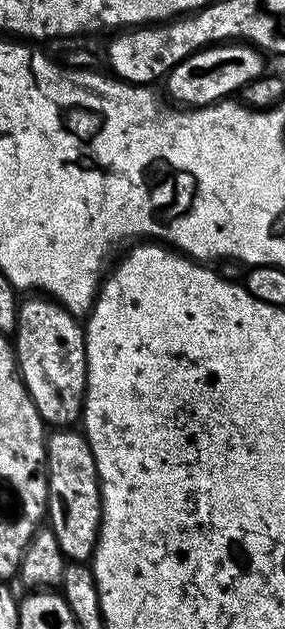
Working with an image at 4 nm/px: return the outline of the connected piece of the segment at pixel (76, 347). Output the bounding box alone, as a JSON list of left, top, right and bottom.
[16,296,85,424]

